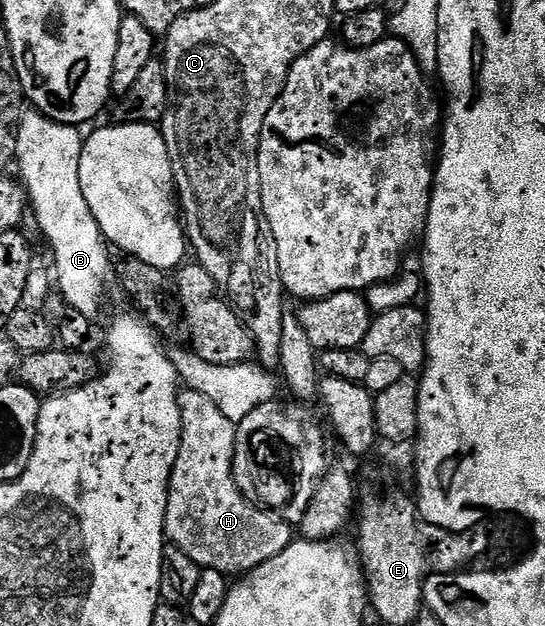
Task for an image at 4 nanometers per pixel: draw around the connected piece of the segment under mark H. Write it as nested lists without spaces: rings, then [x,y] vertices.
[[[187,388],[180,390],[178,408],[182,416],[182,440],[178,448],[178,460],[174,464],[168,485],[165,539],[182,552],[186,552],[186,556],[190,556],[194,564],[205,570],[222,572],[229,576],[243,576],[248,571],[266,564],[266,560],[274,560],[274,556],[278,556],[294,541],[293,523],[287,517],[265,510],[255,502],[248,502],[246,496],[242,496],[234,480],[237,423],[226,420],[226,415],[218,409],[218,404],[202,396],[202,392],[194,392]]]

